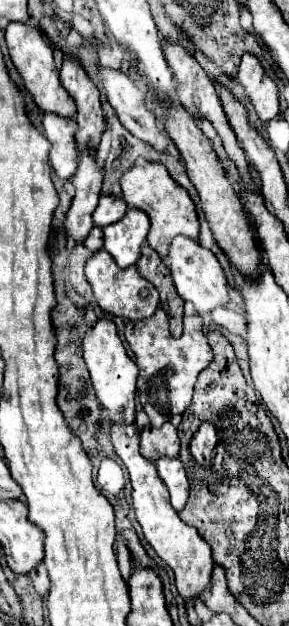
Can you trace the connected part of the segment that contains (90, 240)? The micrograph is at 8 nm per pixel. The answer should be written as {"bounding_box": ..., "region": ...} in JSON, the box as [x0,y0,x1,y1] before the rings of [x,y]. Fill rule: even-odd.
{"bounding_box":[84,226,104,252],"region":[[[94,226],[94,228],[90,230],[90,234],[88,234],[88,238],[84,240],[84,246],[86,246],[90,252],[98,252],[98,250],[102,248],[102,244],[104,244],[104,238],[102,238],[102,228]]]}

